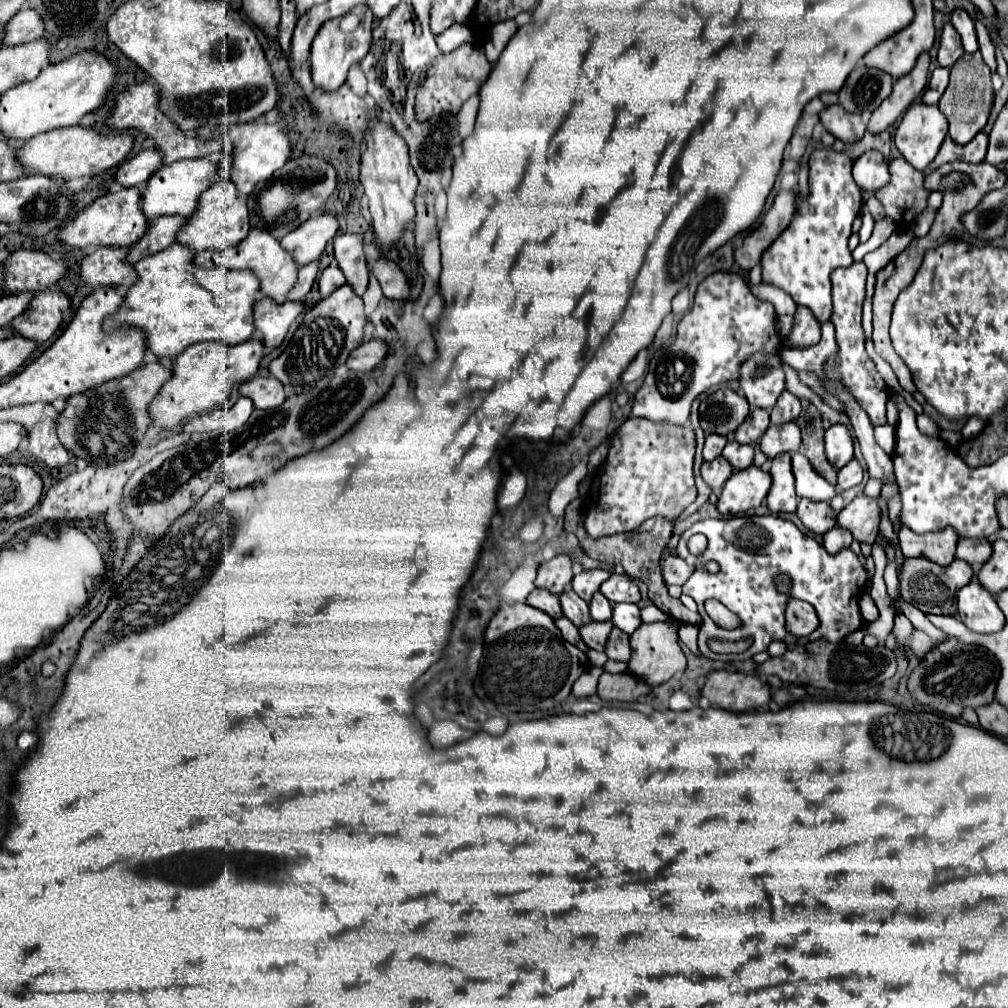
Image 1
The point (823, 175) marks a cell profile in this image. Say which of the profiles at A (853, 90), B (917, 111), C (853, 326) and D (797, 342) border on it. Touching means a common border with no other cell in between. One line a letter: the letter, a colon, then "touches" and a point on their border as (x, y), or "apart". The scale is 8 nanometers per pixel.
A: apart
B: apart
C: touches (831, 288)
D: touches (810, 312)

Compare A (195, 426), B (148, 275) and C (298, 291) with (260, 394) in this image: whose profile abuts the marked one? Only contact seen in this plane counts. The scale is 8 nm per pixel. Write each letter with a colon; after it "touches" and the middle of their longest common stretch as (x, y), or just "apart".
A: touches (248, 398)
B: apart
C: apart

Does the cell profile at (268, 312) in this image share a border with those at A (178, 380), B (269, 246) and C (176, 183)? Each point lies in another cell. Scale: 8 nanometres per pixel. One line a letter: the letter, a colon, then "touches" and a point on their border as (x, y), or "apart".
A: touches (262, 342)
B: touches (272, 299)
C: apart

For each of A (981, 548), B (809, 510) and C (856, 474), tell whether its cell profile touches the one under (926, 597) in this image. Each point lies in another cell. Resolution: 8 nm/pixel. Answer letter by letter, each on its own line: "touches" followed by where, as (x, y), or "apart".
A: touches (963, 560)
B: apart
C: apart

